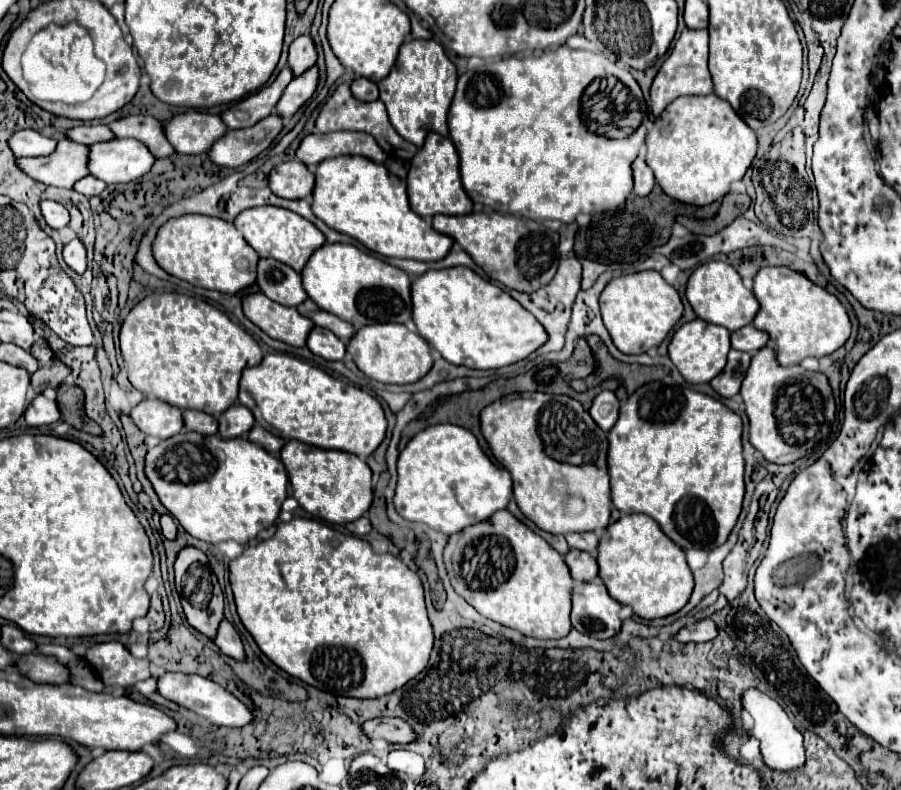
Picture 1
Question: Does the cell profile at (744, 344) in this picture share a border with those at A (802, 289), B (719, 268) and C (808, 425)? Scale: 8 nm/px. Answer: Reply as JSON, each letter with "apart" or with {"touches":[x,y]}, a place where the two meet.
{"A":{"touches":[762,330]},"B":{"touches":[741,327]},"C":{"touches":[759,348]}}

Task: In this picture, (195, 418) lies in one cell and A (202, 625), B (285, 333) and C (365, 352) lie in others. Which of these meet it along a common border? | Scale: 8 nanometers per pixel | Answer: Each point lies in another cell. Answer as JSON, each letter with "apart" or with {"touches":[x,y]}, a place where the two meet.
{"A":"apart","B":"apart","C":"apart"}

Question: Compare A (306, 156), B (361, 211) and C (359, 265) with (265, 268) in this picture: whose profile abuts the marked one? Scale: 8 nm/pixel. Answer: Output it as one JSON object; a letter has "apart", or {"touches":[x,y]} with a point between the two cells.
{"A":"apart","B":"apart","C":{"touches":[303,286]}}

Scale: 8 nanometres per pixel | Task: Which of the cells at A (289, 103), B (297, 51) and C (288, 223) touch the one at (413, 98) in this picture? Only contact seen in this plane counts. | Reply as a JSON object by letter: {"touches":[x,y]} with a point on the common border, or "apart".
{"A":"apart","B":"apart","C":"apart"}

